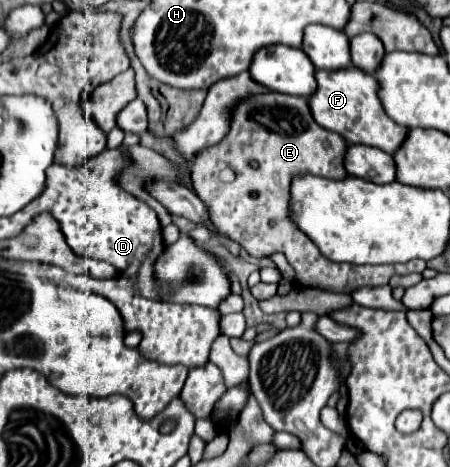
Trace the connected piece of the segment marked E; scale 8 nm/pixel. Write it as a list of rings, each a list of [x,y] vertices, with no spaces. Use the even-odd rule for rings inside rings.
[[[282,93],[248,97],[236,111],[236,117],[232,117],[228,137],[220,145],[204,149],[192,163],[192,187],[208,205],[210,221],[220,233],[238,241],[254,257],[268,257],[276,251],[284,253],[296,271],[296,283],[302,287],[350,295],[360,287],[388,285],[392,275],[422,273],[426,269],[422,259],[412,259],[402,265],[332,263],[290,219],[292,179],[298,175],[318,175],[342,181],[348,175],[344,167],[346,149],[348,143],[338,133],[314,121],[306,97]],[[252,161],[256,161],[258,167],[252,167]]]

